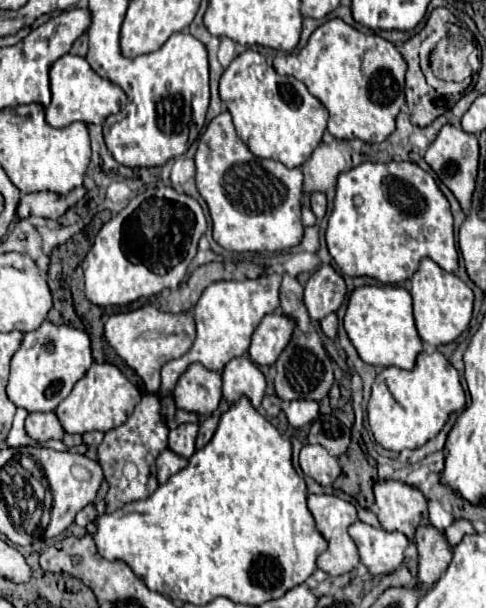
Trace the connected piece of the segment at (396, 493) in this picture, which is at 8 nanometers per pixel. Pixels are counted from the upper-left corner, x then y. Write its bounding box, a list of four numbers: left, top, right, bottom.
[375,481,429,541]

